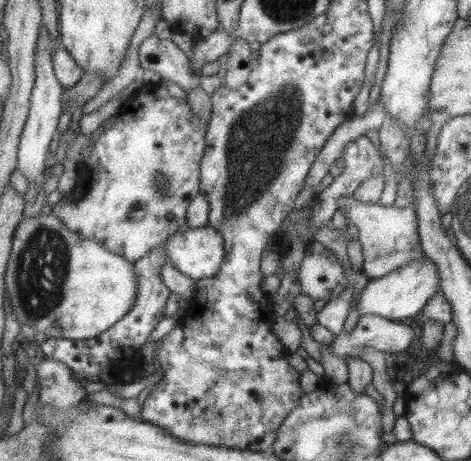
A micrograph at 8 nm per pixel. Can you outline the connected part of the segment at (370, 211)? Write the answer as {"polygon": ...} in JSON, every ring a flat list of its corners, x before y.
{"polygon":[[344,196,344,198,347,199,347,218,358,231,357,241,360,246,358,257,362,259,360,271,368,279,380,278,393,270,406,266,408,262,419,260,423,256,423,250,419,247,417,219,412,204,405,207,384,206,379,202,358,202,353,199,353,196]]}

